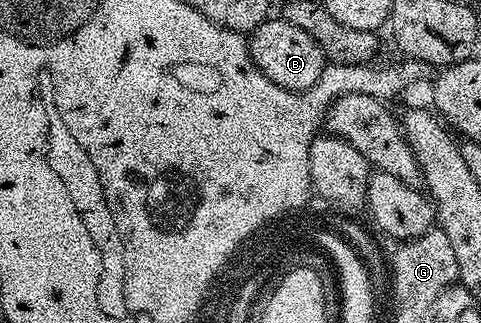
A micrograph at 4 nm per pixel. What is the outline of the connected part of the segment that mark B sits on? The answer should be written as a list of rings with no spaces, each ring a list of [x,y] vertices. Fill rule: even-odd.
[[[283,17],[265,19],[250,32],[247,40],[254,65],[258,65],[258,69],[262,69],[262,73],[266,73],[274,85],[282,85],[282,89],[308,91],[324,76],[326,60],[322,49],[318,49],[318,41],[314,41],[310,33],[298,29],[298,25],[290,25],[290,21]]]

